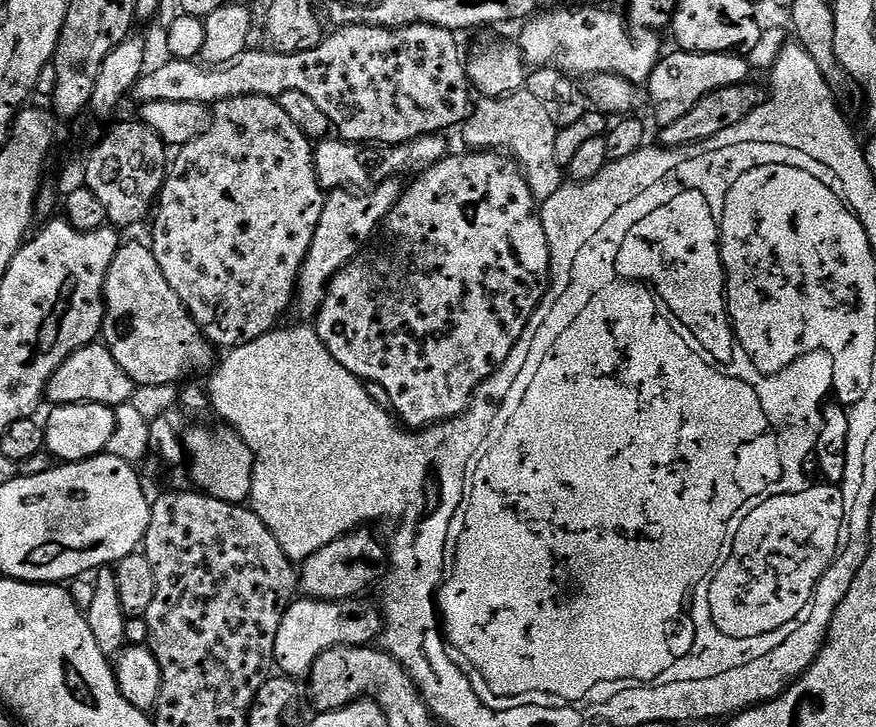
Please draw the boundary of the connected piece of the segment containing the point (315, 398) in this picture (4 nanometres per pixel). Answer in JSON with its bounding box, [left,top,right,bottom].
[206,324,456,562]

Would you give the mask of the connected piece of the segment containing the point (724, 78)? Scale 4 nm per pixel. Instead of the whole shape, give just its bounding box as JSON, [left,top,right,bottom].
[646,52,749,126]

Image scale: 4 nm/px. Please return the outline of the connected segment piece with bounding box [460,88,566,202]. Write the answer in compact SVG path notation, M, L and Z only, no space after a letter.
M525 88L502 97L481 97L460 128L469 149L499 151L516 160L538 202L556 194L566 180L554 155L558 132L543 103Z

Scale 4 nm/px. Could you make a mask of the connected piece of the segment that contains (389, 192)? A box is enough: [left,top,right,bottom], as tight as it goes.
[295,179,402,318]

